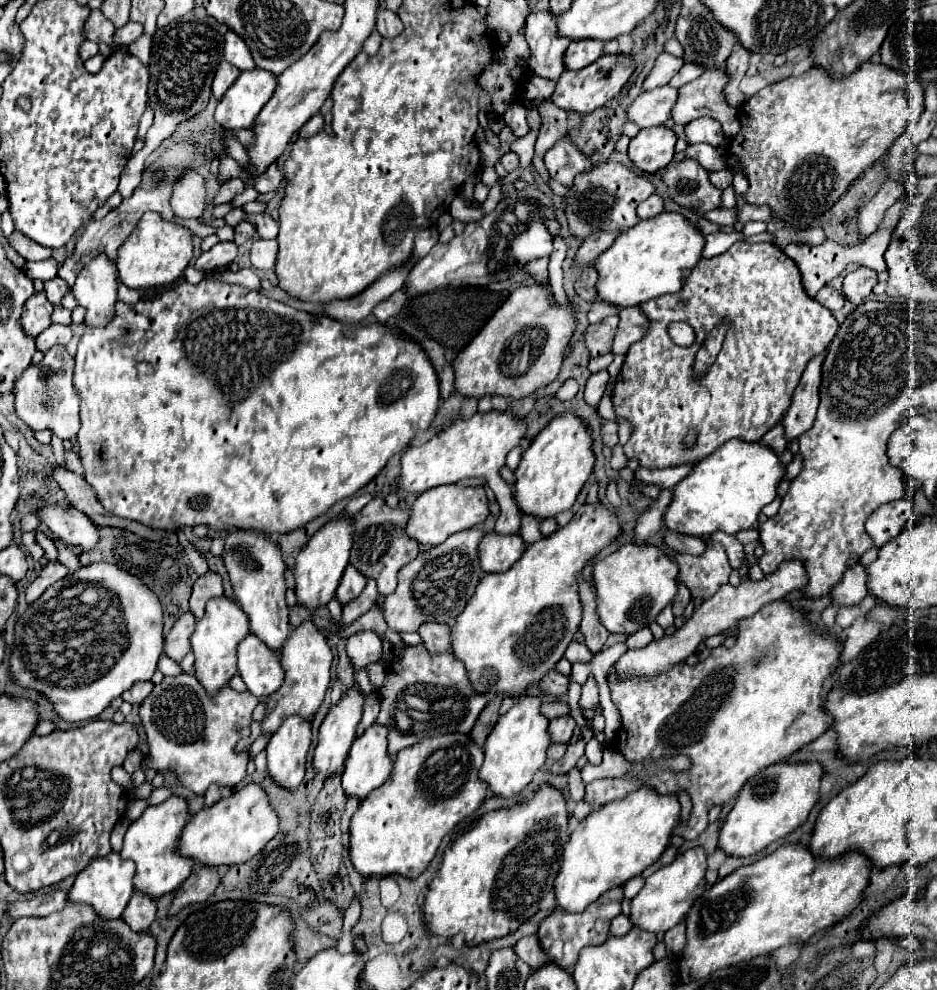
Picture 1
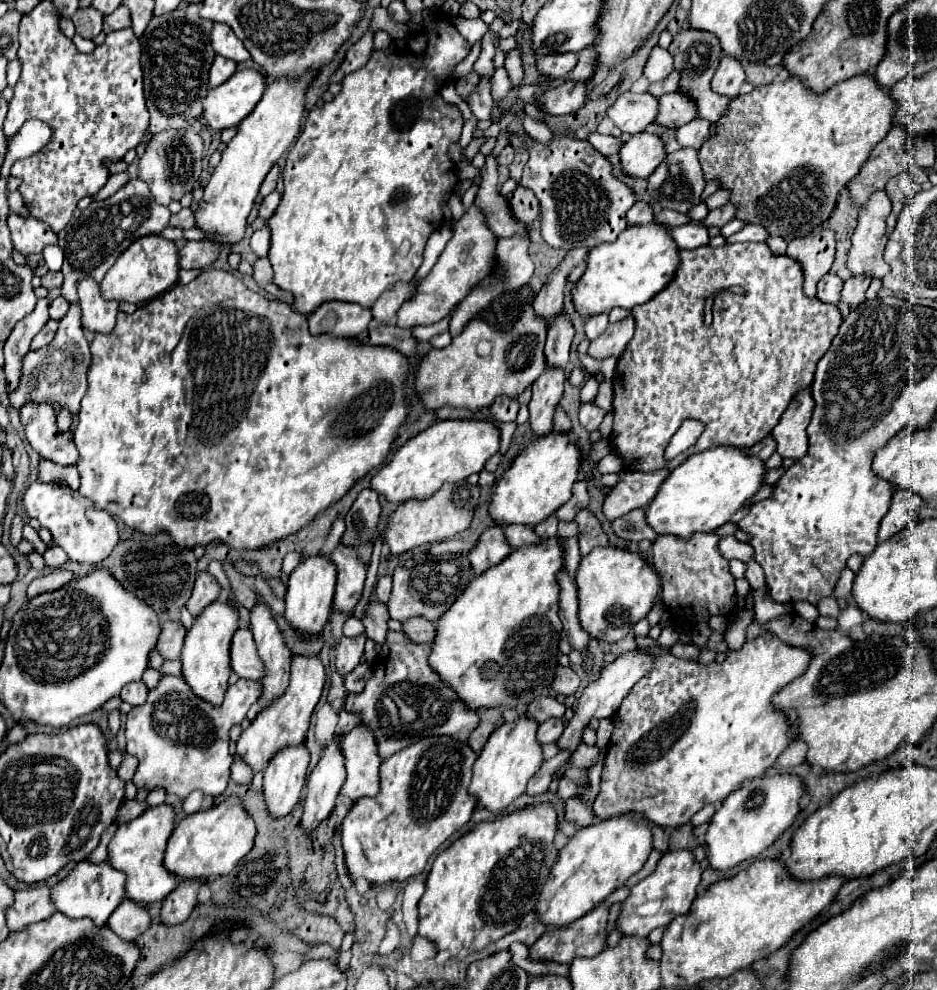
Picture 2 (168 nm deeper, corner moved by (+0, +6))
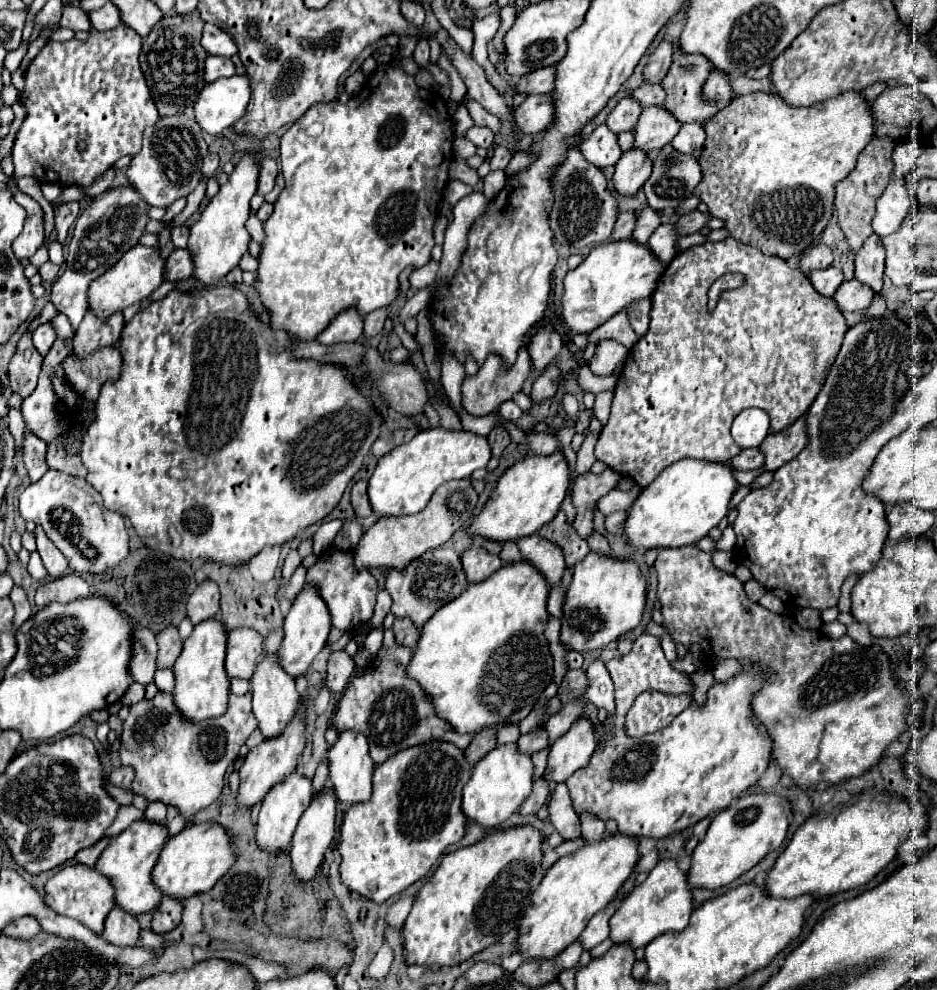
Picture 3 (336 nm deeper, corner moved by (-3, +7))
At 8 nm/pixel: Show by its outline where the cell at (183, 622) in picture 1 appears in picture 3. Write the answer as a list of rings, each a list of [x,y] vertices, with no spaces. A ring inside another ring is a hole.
[[[170,626],[156,634],[158,640],[158,668],[172,668],[176,658],[182,652],[182,638],[178,636],[178,628]]]

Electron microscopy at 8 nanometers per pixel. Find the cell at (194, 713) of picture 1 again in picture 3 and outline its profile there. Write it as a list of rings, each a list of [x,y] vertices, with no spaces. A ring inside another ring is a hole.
[[[158,692],[152,700],[142,700],[134,706],[130,706],[130,716],[124,722],[122,728],[122,748],[120,748],[120,760],[126,766],[134,766],[136,778],[134,778],[134,792],[142,794],[146,800],[160,800],[164,804],[172,804],[180,810],[182,816],[196,814],[198,810],[210,806],[218,800],[224,788],[224,774],[228,766],[236,760],[240,746],[246,742],[246,738],[254,732],[256,718],[252,712],[252,694],[246,692],[242,696],[230,694],[228,700],[228,712],[220,718],[210,718],[204,722],[190,722],[186,720],[176,704],[174,696],[170,692]]]

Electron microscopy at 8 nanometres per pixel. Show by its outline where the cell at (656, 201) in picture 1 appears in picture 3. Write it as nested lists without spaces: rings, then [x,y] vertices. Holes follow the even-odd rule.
[[[636,210],[620,212],[620,216],[618,216],[618,220],[616,220],[616,228],[614,228],[612,240],[630,238],[630,232],[634,232],[634,212],[636,212]]]

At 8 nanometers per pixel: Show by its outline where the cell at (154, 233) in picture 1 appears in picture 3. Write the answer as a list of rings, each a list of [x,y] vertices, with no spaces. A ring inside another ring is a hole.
[[[136,244],[126,252],[126,256],[122,256],[122,260],[118,260],[118,264],[114,264],[114,268],[110,268],[110,272],[102,274],[98,280],[94,280],[94,284],[90,284],[88,306],[96,312],[96,316],[108,318],[116,310],[124,310],[130,304],[142,302],[164,282],[164,270],[166,264],[156,248]]]

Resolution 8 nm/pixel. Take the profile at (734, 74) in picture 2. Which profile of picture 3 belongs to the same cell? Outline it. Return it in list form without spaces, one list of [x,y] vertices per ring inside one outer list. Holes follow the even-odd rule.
[[[712,70],[702,90],[708,100],[718,102],[720,106],[726,106],[732,100],[732,86],[730,86],[730,78],[726,72]]]

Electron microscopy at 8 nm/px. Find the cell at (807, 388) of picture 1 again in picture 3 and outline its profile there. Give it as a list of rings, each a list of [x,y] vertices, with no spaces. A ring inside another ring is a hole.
[[[800,416],[794,424],[784,428],[782,432],[768,434],[764,442],[760,444],[760,450],[764,452],[766,460],[764,466],[768,470],[778,470],[782,464],[798,456],[802,448],[808,444],[808,434],[806,434],[806,416]]]

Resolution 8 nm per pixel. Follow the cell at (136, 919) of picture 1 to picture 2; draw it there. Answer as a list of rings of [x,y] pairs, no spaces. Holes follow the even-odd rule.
[[[123,899],[119,909],[115,909],[107,921],[107,927],[125,941],[135,941],[143,931],[149,929],[149,925],[151,919],[147,909],[129,899]]]

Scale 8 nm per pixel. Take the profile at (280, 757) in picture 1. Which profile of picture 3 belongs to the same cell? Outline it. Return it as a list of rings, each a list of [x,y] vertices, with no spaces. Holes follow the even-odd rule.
[[[292,772],[290,776],[286,776],[286,780],[282,780],[282,784],[278,784],[278,788],[272,788],[260,808],[260,816],[258,816],[258,826],[256,826],[256,840],[260,844],[260,848],[264,850],[284,850],[290,846],[292,842],[292,834],[296,830],[296,824],[302,816],[302,812],[306,810],[306,806],[310,804],[312,798],[312,780],[304,774]]]

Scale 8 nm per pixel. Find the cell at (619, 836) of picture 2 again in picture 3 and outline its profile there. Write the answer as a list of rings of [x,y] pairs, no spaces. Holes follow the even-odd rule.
[[[616,832],[606,834],[598,842],[584,844],[574,854],[552,864],[536,888],[532,904],[526,908],[520,922],[518,950],[526,958],[552,958],[562,952],[582,934],[588,920],[616,896],[616,892],[634,872],[638,858],[638,840]]]

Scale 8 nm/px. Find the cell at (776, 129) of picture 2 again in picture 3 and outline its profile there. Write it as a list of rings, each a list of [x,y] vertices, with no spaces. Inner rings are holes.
[[[752,92],[752,94],[744,94],[744,96],[736,96],[726,108],[722,108],[708,124],[706,124],[706,144],[702,154],[698,156],[698,162],[702,166],[702,182],[696,186],[694,194],[710,208],[710,214],[724,220],[726,222],[726,230],[730,232],[730,236],[738,242],[744,244],[752,244],[758,246],[762,252],[770,254],[770,256],[780,256],[784,260],[788,260],[790,256],[800,254],[802,250],[806,250],[808,246],[818,242],[818,236],[822,234],[822,230],[826,228],[830,216],[834,214],[834,192],[836,192],[836,184],[842,182],[856,166],[856,158],[858,154],[864,150],[864,146],[874,138],[874,120],[870,120],[870,104],[866,104],[866,100],[862,100],[862,92],[844,92],[842,96],[824,100],[820,104],[808,106],[808,108],[796,108],[786,104],[778,94],[766,94],[766,92]]]

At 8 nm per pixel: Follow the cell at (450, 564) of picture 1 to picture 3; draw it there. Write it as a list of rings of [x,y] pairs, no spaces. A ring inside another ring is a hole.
[[[448,552],[448,566],[442,566],[442,564],[424,564],[418,558],[418,560],[412,560],[402,570],[396,570],[396,568],[388,570],[388,578],[386,578],[386,590],[390,592],[390,596],[394,600],[392,614],[396,618],[408,616],[420,628],[434,616],[434,612],[438,612],[444,604],[448,604],[456,596],[460,596],[460,592],[466,586],[468,586],[466,574],[462,570],[462,562],[460,562],[460,556],[456,552]]]

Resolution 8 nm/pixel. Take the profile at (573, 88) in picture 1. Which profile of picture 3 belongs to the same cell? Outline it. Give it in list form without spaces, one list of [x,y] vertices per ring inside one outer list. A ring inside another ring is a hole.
[[[528,96],[514,110],[514,120],[522,134],[538,134],[546,130],[554,122],[554,96]]]

